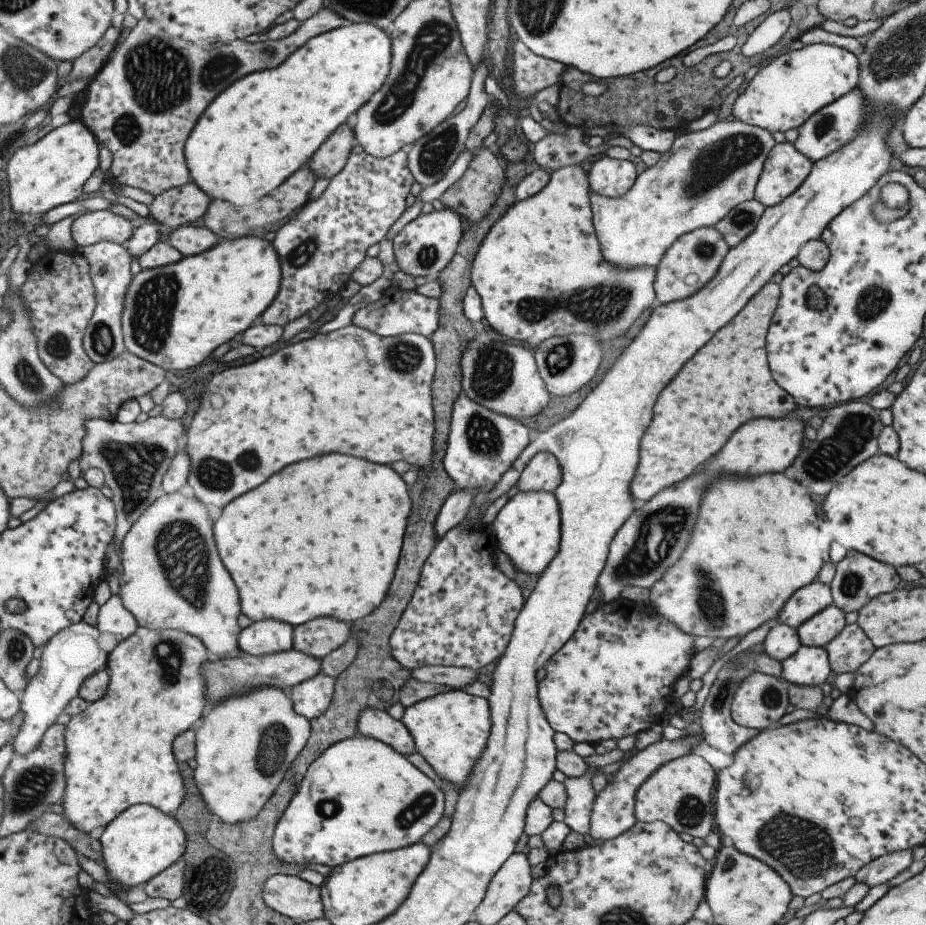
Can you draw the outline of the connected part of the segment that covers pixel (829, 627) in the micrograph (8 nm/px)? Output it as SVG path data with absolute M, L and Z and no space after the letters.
M831 603L795 629L802 645L824 647L845 625L844 612Z

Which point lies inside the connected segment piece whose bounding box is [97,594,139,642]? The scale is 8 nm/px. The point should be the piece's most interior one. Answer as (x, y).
(114, 618)

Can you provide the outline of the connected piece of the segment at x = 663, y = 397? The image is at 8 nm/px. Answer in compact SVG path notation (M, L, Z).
M766 282L727 326L717 330L711 340L695 352L695 356L683 366L683 370L679 370L679 374L667 384L667 388L663 388L663 394L659 394L653 406L653 420L638 444L639 466L629 484L629 492L633 498L645 502L668 486L689 477L699 464L707 461L709 456L713 456L727 442L727 438L745 420L759 416L781 418L796 408L791 395L773 382L765 360L766 332L779 295L780 286L775 282Z

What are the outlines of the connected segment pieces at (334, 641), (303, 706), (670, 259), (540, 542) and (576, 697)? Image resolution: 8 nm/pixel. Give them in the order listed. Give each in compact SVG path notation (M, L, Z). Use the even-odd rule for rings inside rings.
M319 617L294 630L294 648L324 659L343 646L352 635L352 624L335 617Z
M321 672L289 690L296 711L313 721L329 712L337 686L338 678Z
M701 227L678 236L654 266L653 288L657 302L665 304L695 294L706 282L714 277L721 259L728 251L721 233L713 227Z
M518 491L499 510L490 526L498 548L513 562L515 570L541 574L555 556L560 541L560 510L554 493Z
M615 600L611 602L602 602L597 610L593 610L591 614L583 616L583 620L579 622L575 634L561 646L561 650L557 650L549 660L545 663L545 677L538 682L537 696L545 715L546 721L554 732L564 732L571 738L574 743L589 743L595 745L601 740L617 740L623 736L637 735L641 730L647 730L652 724L658 723L659 716L663 714L665 706L673 700L672 688L677 679L681 678L687 672L689 660L696 654L693 652L693 635L685 634L679 627L676 627L669 619L659 614L651 616L652 610L645 604L622 604Z

